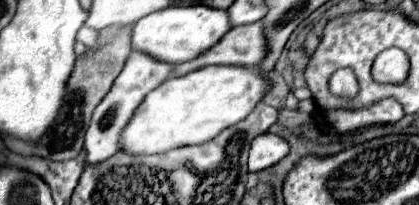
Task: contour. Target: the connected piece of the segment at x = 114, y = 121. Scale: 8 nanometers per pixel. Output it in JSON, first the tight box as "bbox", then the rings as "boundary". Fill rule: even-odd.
{"bbox":[84,52,174,164],"boundary":[[[130,52],[130,56],[128,56],[122,72],[114,80],[114,86],[110,88],[108,96],[104,96],[104,100],[96,106],[96,110],[92,114],[92,122],[88,126],[86,142],[84,142],[84,148],[88,152],[88,156],[86,156],[88,164],[98,164],[98,162],[114,156],[120,150],[120,146],[118,146],[120,134],[126,128],[126,124],[130,122],[130,116],[142,104],[146,94],[152,92],[156,86],[160,86],[162,80],[168,80],[172,74],[174,74],[174,64],[160,62],[152,56],[148,56],[146,52]]]}

